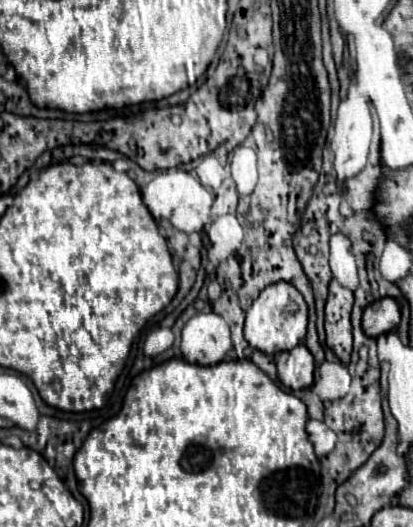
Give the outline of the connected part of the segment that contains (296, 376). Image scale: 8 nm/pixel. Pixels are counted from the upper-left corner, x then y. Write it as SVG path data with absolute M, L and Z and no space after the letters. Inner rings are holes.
M305 344L295 346L295 350L277 354L275 362L277 362L277 376L287 388L303 390L313 384L315 362ZM283 366L285 366L285 372L283 372Z

